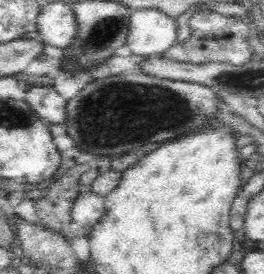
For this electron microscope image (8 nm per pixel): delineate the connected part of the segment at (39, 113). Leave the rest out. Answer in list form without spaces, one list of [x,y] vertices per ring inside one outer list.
[[[33,84],[25,94],[25,101],[35,115],[48,123],[63,122],[67,101],[54,89]]]

